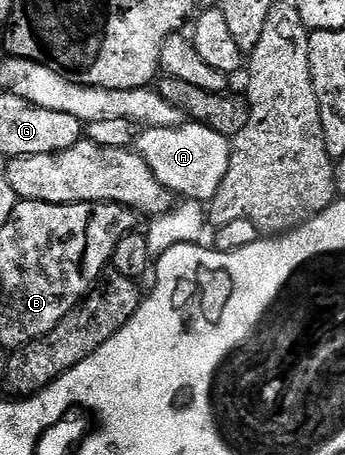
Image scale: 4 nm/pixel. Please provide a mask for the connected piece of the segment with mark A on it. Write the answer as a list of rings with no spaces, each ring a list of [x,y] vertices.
[[[184,123],[174,129],[153,129],[150,127],[138,134],[137,152],[153,171],[155,178],[170,189],[172,194],[183,199],[209,203],[223,186],[229,171],[232,142],[223,134],[204,125]]]

